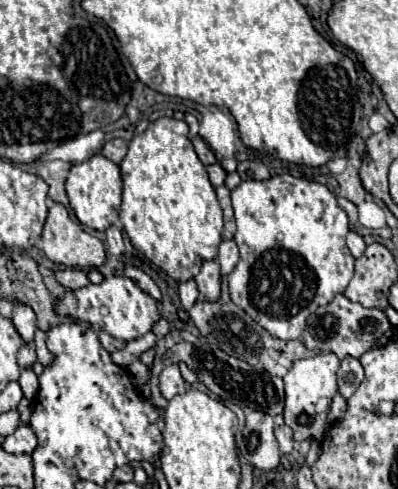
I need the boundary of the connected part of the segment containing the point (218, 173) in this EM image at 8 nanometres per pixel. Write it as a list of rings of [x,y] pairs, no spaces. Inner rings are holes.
[[[214,163],[208,167],[208,175],[210,175],[210,183],[214,187],[220,187],[224,185],[224,179],[226,179],[226,171],[220,167],[220,163]]]

